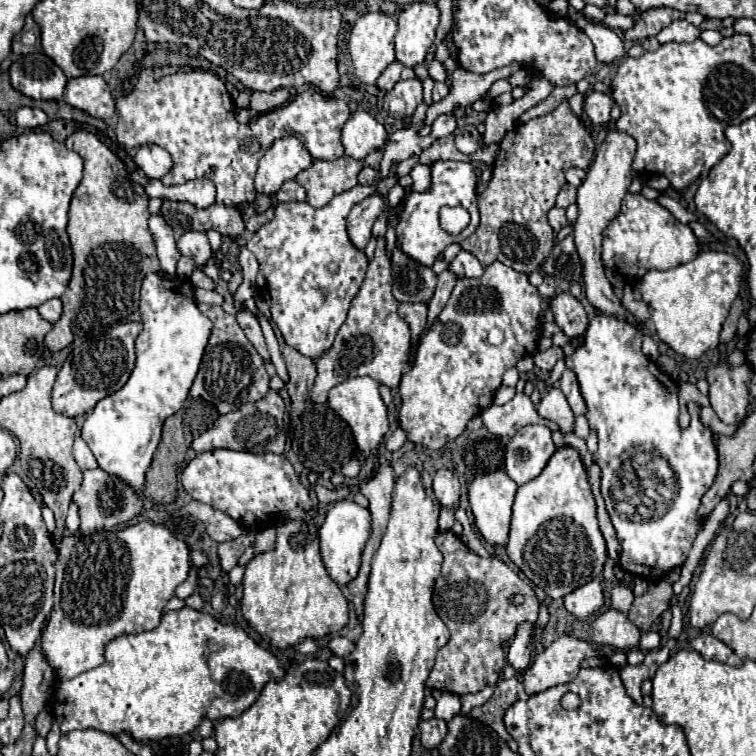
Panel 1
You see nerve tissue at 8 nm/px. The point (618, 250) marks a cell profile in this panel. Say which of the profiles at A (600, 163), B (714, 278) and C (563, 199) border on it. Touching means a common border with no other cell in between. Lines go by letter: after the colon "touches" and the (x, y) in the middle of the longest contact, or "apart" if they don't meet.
A: touches (606, 227)
B: touches (669, 268)
C: apart

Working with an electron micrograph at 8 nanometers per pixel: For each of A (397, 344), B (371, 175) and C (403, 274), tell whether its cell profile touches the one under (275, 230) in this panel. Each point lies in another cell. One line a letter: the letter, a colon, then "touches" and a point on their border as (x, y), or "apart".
A: touches (346, 315)
B: touches (366, 185)
C: apart

